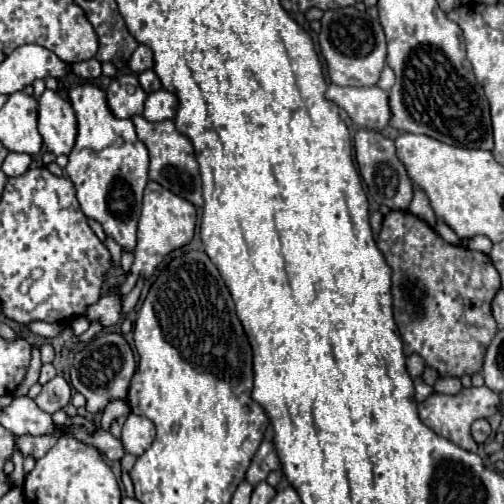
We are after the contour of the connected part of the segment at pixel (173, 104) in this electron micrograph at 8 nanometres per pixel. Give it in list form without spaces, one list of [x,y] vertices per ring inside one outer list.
[[[168,90],[152,92],[144,104],[144,118],[150,122],[162,122],[176,116],[178,98]]]

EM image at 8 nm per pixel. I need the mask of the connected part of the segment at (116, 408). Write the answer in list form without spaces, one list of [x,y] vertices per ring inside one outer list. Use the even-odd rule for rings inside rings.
[[[112,400],[104,410],[102,410],[102,428],[108,430],[110,428],[110,422],[120,418],[120,416],[128,416],[130,414],[130,408],[124,400]]]

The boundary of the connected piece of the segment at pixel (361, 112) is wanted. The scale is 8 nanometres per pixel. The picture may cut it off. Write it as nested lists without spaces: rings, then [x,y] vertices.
[[[330,84],[324,96],[338,108],[346,110],[350,120],[360,128],[384,130],[390,124],[388,94],[378,86],[354,88],[354,86]]]

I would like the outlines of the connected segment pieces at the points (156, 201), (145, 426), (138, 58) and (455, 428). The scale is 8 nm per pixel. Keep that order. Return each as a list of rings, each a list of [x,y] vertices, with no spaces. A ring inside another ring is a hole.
[[[150,180],[146,184],[146,190],[144,190],[142,214],[140,214],[140,220],[138,220],[134,264],[130,268],[130,276],[127,276],[126,284],[123,284],[120,288],[120,298],[123,300],[130,293],[140,276],[148,278],[166,254],[188,244],[194,236],[194,226],[196,226],[196,208],[188,200],[172,194],[170,190],[166,190],[160,184]]]
[[[130,414],[122,426],[120,440],[122,440],[122,446],[128,454],[140,456],[152,446],[154,436],[156,436],[154,424],[148,418],[138,416],[138,414]]]
[[[140,44],[140,46],[134,50],[134,54],[132,54],[130,62],[128,62],[128,68],[130,68],[134,74],[140,74],[140,72],[144,72],[144,70],[150,70],[152,66],[154,66],[152,50],[150,50],[148,46]]]
[[[470,386],[470,388],[462,388],[458,394],[438,394],[438,392],[430,394],[424,402],[418,404],[418,414],[420,414],[420,420],[430,430],[434,430],[438,436],[454,442],[456,446],[460,446],[464,450],[476,452],[478,444],[470,436],[470,426],[478,418],[488,418],[488,416],[496,414],[496,406],[498,406],[498,394],[496,392],[492,392],[486,386],[480,386],[480,388]]]

